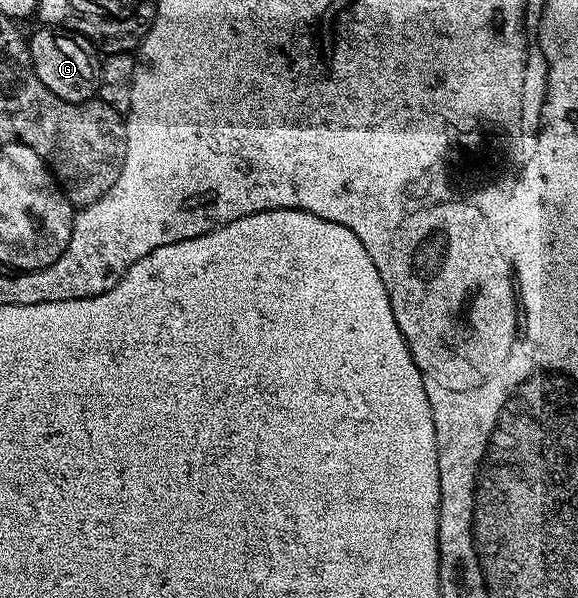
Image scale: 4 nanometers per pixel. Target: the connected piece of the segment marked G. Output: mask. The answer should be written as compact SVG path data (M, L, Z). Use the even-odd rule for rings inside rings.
M42 26L39 29L34 37L29 37L28 43L32 66L40 82L44 82L44 86L48 86L52 94L73 104L95 99L98 79L102 76L99 49L89 38L73 30L63 30L58 26Z

